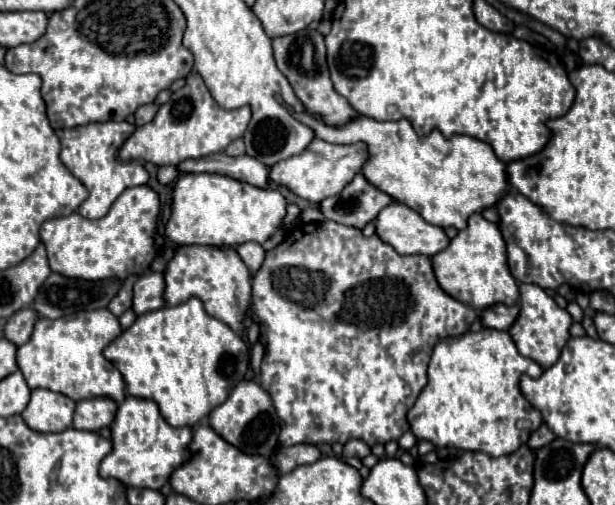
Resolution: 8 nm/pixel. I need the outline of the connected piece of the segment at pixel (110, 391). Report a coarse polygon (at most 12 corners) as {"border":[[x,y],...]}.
{"border":[[109,309],[37,319],[17,347],[31,389],[125,399]]}

